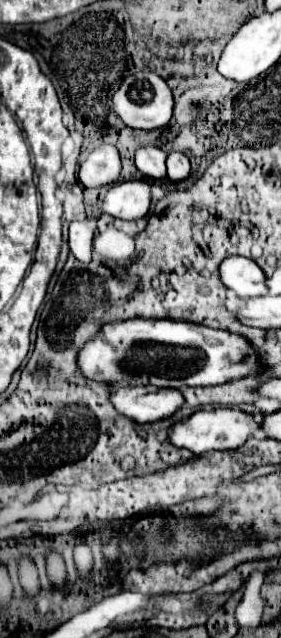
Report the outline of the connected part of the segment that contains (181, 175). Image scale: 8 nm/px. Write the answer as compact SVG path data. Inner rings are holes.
M182 152L168 154L166 166L168 166L168 178L172 182L182 182L182 180L186 180L190 176L190 162Z

